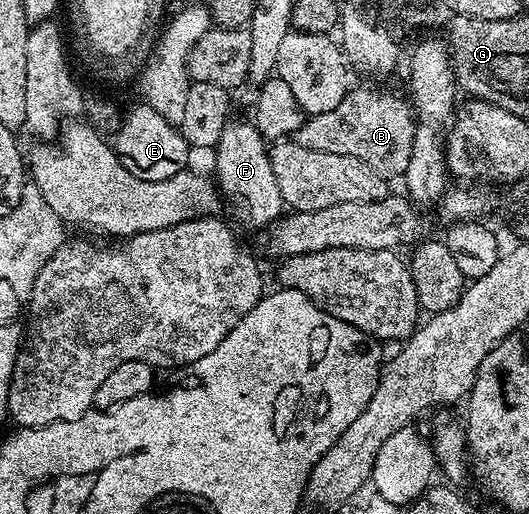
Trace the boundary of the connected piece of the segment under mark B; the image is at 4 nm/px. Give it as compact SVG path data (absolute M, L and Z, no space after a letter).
M353 88L346 96L342 96L336 108L328 112L309 114L298 131L298 140L302 148L314 148L318 152L335 152L337 156L354 156L354 160L362 160L374 168L384 178L399 179L409 163L411 149L414 147L414 136L417 119L409 103L395 98L392 94L379 94L376 90L359 90Z

